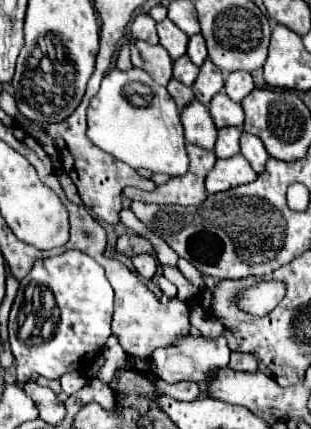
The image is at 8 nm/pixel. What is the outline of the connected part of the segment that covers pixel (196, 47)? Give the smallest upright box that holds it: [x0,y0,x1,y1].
[188,34,206,66]

